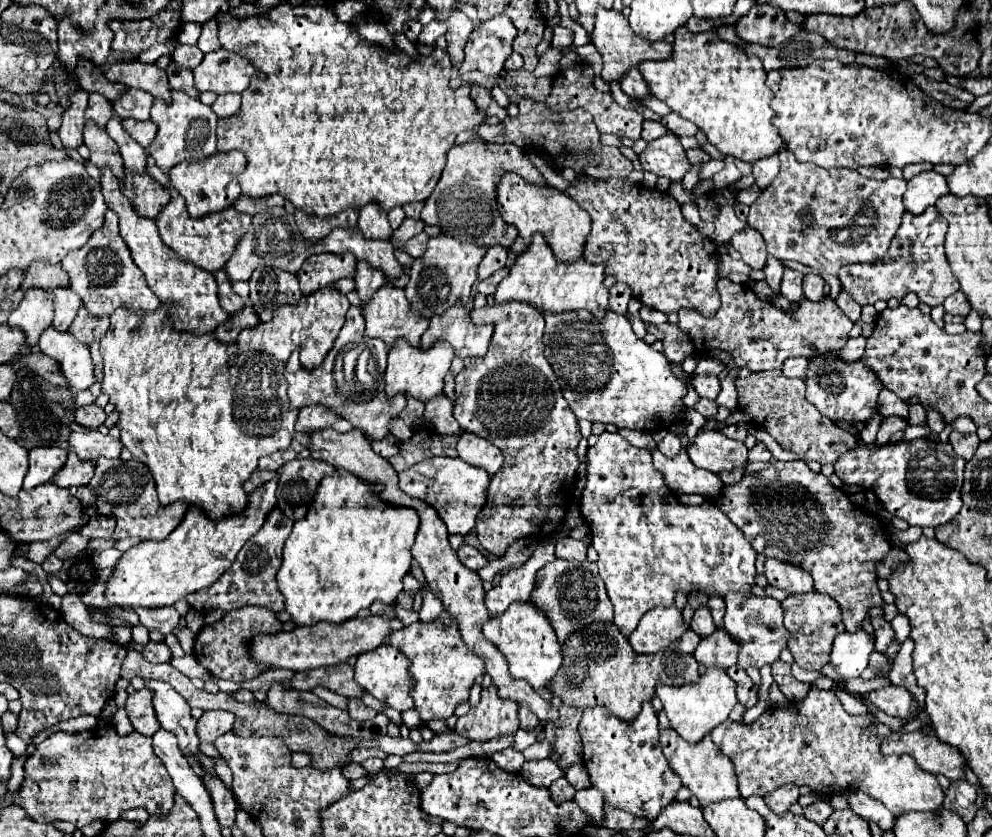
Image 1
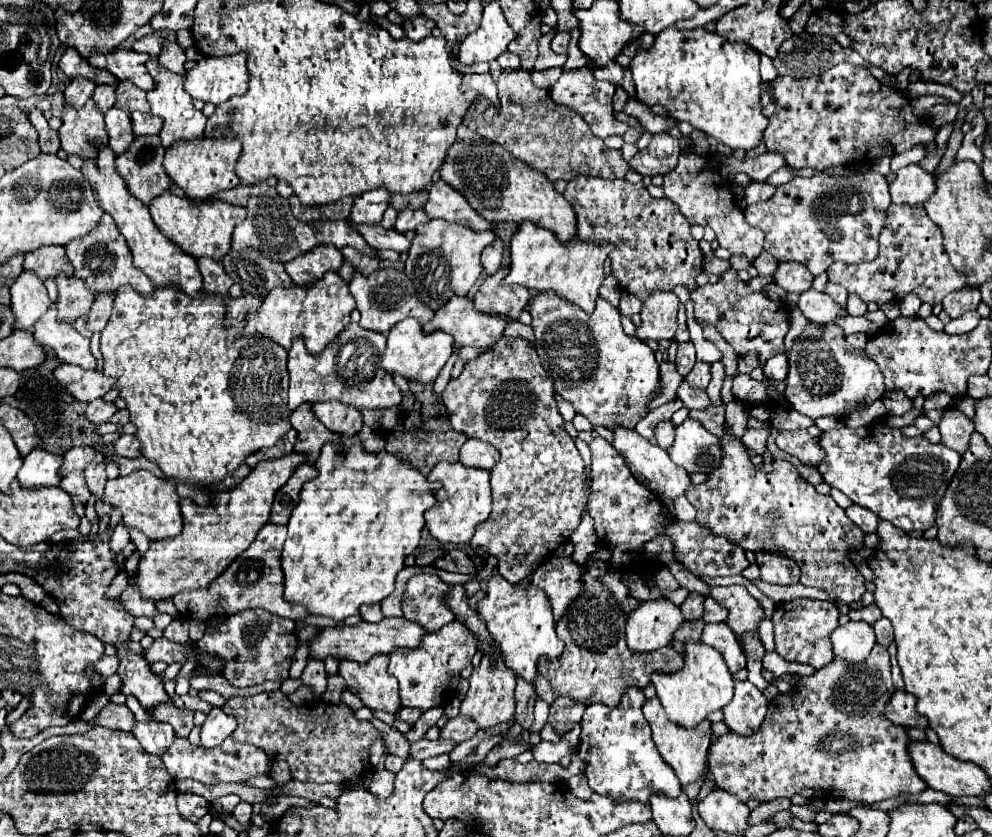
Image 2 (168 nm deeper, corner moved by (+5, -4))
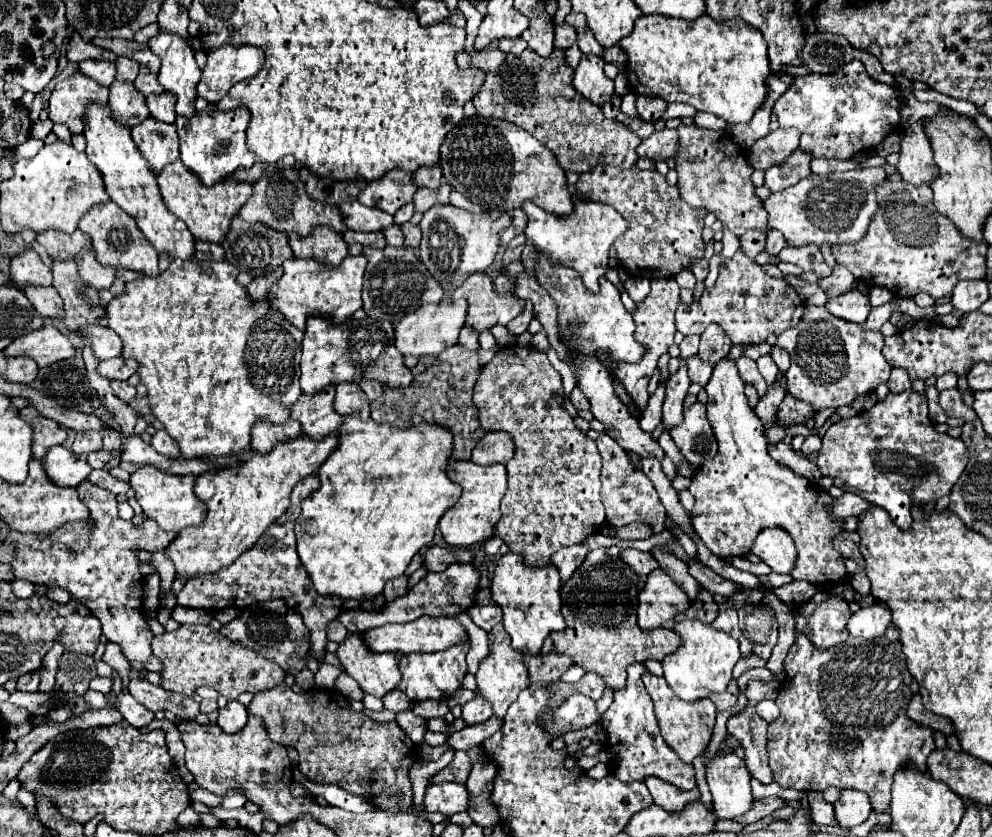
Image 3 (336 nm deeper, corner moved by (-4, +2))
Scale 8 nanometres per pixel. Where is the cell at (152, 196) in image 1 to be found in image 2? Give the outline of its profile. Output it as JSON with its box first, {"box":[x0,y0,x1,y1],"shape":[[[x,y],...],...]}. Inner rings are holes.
{"box":[116,135,170,205],"shape":[[[158,135],[136,137],[130,149],[116,157],[116,169],[128,191],[148,205],[154,197],[170,187],[170,179],[162,167],[164,149]]]}

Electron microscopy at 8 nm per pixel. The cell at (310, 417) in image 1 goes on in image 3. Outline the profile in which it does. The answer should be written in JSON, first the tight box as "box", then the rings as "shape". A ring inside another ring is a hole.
{"box":[335,383,369,419],"shape":[[[339,383],[335,395],[335,411],[343,417],[357,415],[361,419],[369,417],[369,399],[357,383]]]}

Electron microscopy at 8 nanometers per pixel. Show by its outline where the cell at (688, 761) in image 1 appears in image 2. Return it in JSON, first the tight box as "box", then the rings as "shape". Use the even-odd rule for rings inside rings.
{"box":[642,697,712,785],"shape":[[[654,697],[650,701],[646,701],[646,705],[642,707],[644,711],[644,717],[646,721],[650,723],[652,727],[652,739],[662,755],[662,759],[674,769],[674,773],[678,775],[680,783],[682,785],[690,785],[698,779],[702,779],[704,783],[708,781],[704,769],[706,769],[706,759],[708,759],[708,745],[710,745],[710,735],[712,735],[712,729],[710,729],[710,721],[702,721],[702,725],[694,727],[694,729],[682,729],[680,725],[674,725],[672,721],[668,721],[660,701]]]}

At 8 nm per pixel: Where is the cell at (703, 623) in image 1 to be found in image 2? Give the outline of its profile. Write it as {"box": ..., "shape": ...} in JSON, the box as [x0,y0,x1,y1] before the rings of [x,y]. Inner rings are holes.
{"box":[680,593,704,621],"shape":[[[690,593],[688,599],[680,605],[682,615],[684,615],[684,621],[696,621],[696,619],[700,619],[702,613],[704,613],[702,603],[704,603],[704,597],[702,597],[702,595],[698,595],[698,593]]]}

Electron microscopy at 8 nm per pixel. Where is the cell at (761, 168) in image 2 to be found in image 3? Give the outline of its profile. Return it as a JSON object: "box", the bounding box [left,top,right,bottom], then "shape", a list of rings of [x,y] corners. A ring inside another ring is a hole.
{"box":[747,129,799,169],"shape":[[[773,129],[759,141],[749,147],[747,159],[755,169],[769,169],[771,165],[783,163],[799,147],[799,131],[791,129]]]}

